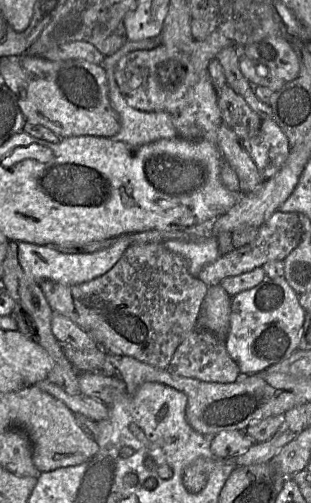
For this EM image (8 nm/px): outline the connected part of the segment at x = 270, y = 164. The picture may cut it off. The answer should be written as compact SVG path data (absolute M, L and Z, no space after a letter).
M263 119L258 134L242 145L264 181L280 170L290 151L287 137L271 119Z

